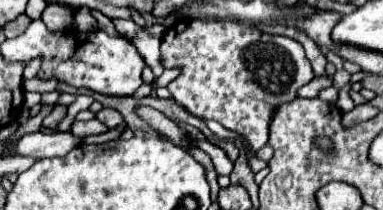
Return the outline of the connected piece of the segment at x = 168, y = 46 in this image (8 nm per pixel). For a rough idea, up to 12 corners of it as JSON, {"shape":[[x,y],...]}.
{"shape":[[230,19],[164,31],[190,113],[268,143],[314,71],[296,39]]}

